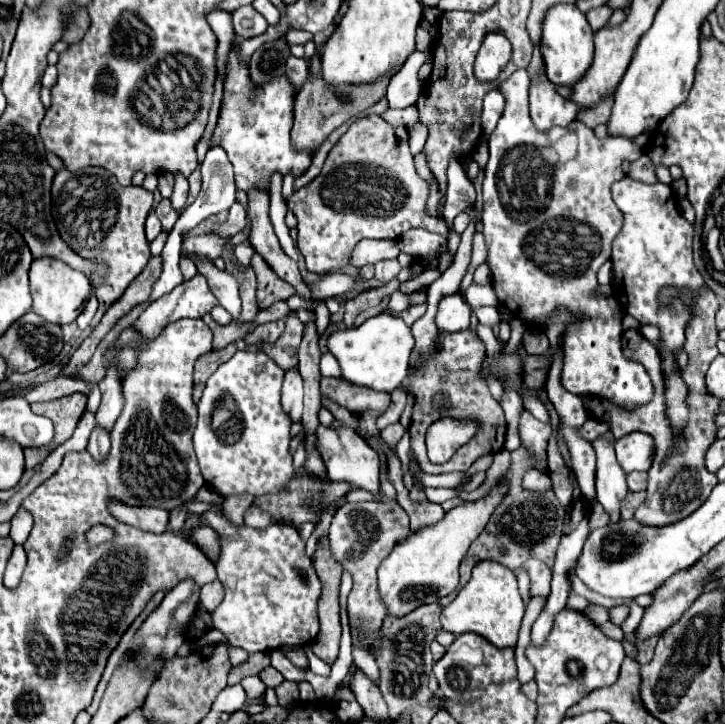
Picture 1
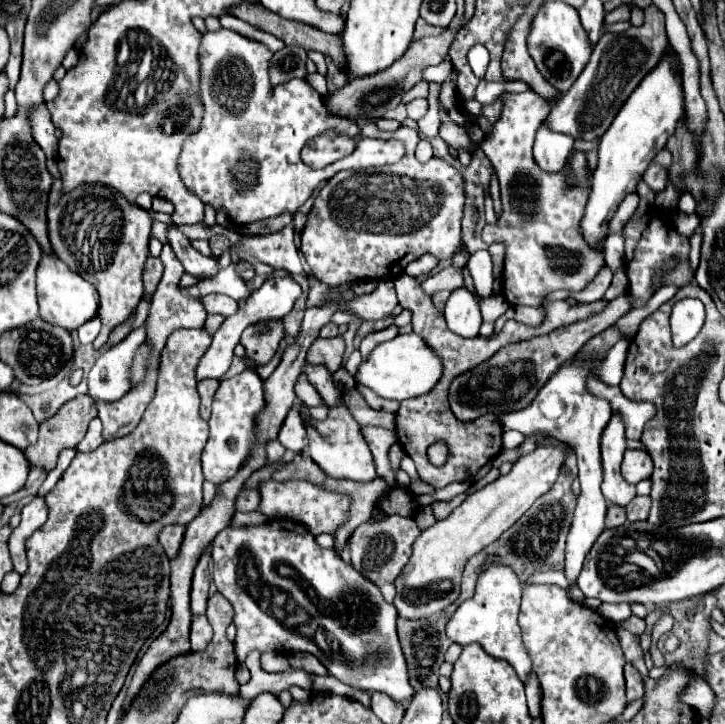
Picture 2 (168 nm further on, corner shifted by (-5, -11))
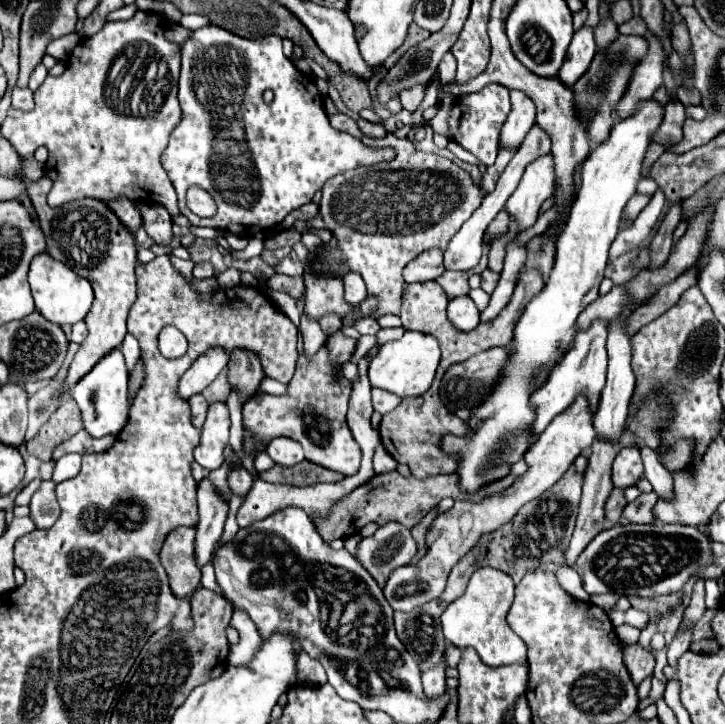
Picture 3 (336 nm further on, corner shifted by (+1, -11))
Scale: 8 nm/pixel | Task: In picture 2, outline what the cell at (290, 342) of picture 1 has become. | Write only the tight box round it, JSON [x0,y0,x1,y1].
[305,336,345,370]

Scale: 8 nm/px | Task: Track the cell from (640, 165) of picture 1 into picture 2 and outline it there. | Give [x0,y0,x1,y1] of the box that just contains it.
[643,164,667,192]

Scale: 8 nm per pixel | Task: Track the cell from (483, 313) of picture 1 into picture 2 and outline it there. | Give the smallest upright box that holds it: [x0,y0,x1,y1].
[481,296,509,322]

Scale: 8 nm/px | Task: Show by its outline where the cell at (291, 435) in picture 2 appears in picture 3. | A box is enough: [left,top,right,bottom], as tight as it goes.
[265,438,305,468]

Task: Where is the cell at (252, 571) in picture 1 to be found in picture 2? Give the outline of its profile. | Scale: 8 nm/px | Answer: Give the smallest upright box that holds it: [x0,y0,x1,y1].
[211,520,413,704]

